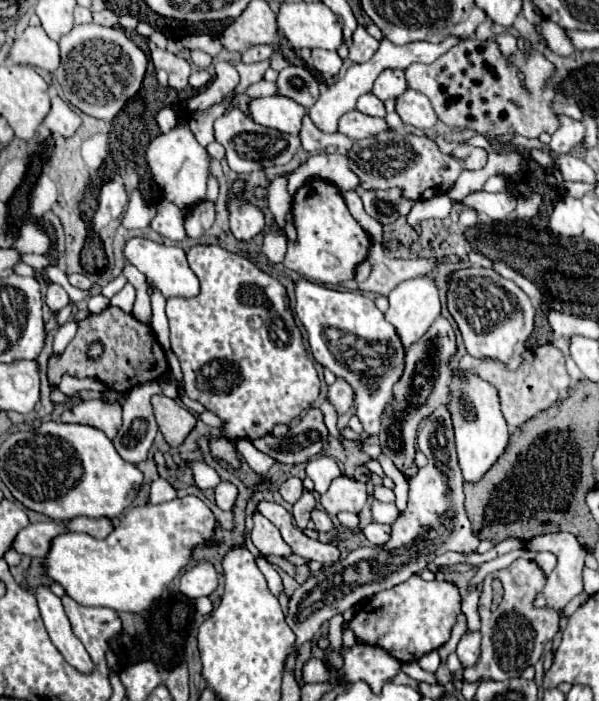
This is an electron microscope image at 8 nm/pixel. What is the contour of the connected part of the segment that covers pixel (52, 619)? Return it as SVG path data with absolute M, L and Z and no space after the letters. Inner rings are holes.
M39 586L35 598L39 602L39 610L47 626L49 638L57 646L57 650L63 654L63 658L79 672L91 672L93 662L87 650L83 648L83 644L79 642L79 638L69 628L69 618L61 606L61 600L53 592L49 592L45 586Z

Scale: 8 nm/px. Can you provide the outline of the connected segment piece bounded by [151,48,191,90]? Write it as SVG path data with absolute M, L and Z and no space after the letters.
M153 48L151 50L151 60L153 60L155 68L163 68L169 74L169 86L171 88L183 90L187 86L187 78L189 78L191 68L183 58L175 56L175 54L167 52L167 50Z

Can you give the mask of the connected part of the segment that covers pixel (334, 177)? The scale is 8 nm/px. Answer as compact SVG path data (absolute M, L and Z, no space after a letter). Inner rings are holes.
M315 154L309 156L303 164L299 164L295 170L287 172L287 192L289 196L295 196L295 192L311 180L311 176L323 176L323 180L331 180L341 192L345 190L357 190L359 178L349 170L345 154Z

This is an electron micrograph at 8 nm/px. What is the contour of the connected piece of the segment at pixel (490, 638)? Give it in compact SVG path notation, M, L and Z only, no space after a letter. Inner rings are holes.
M525 558L515 560L511 566L489 574L483 582L483 594L479 598L479 614L481 614L481 658L475 668L463 670L465 682L477 680L511 680L521 676L527 666L535 666L543 656L545 646L553 640L559 630L559 614L553 608L535 608L535 596L543 590L547 576L543 570ZM499 578L503 584L503 602L493 612L491 610L491 580Z

